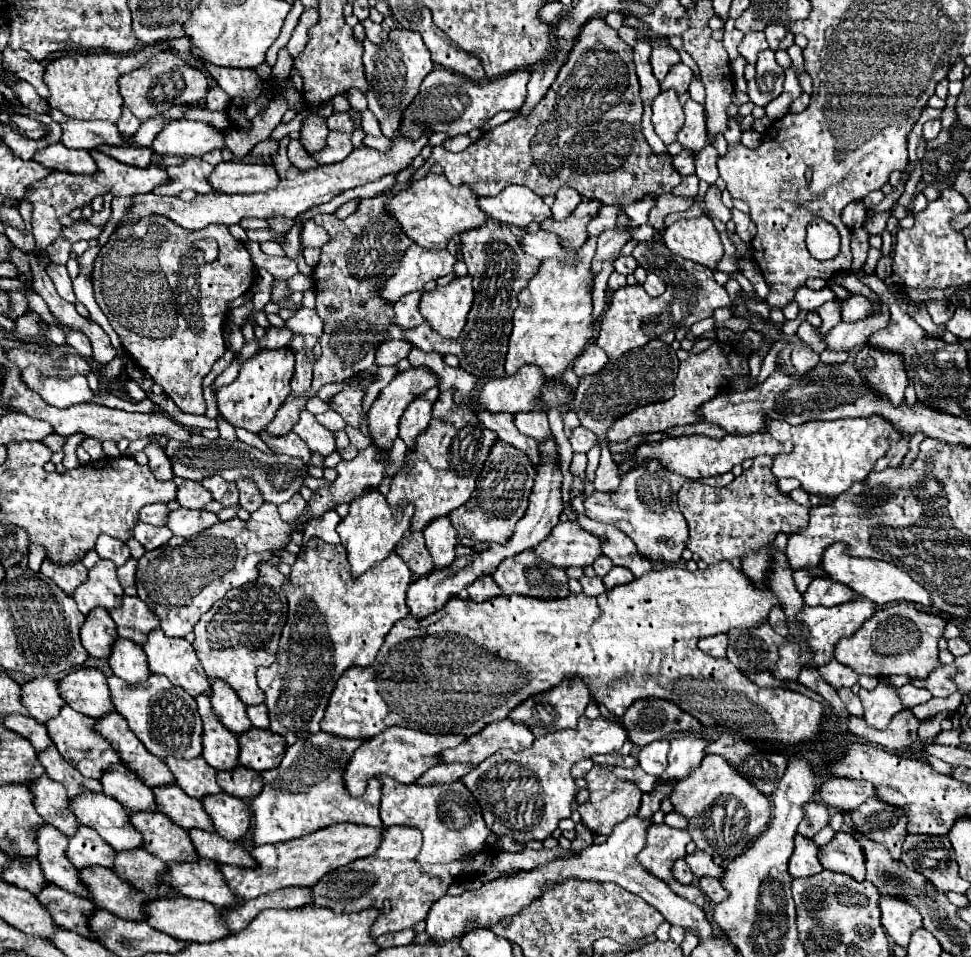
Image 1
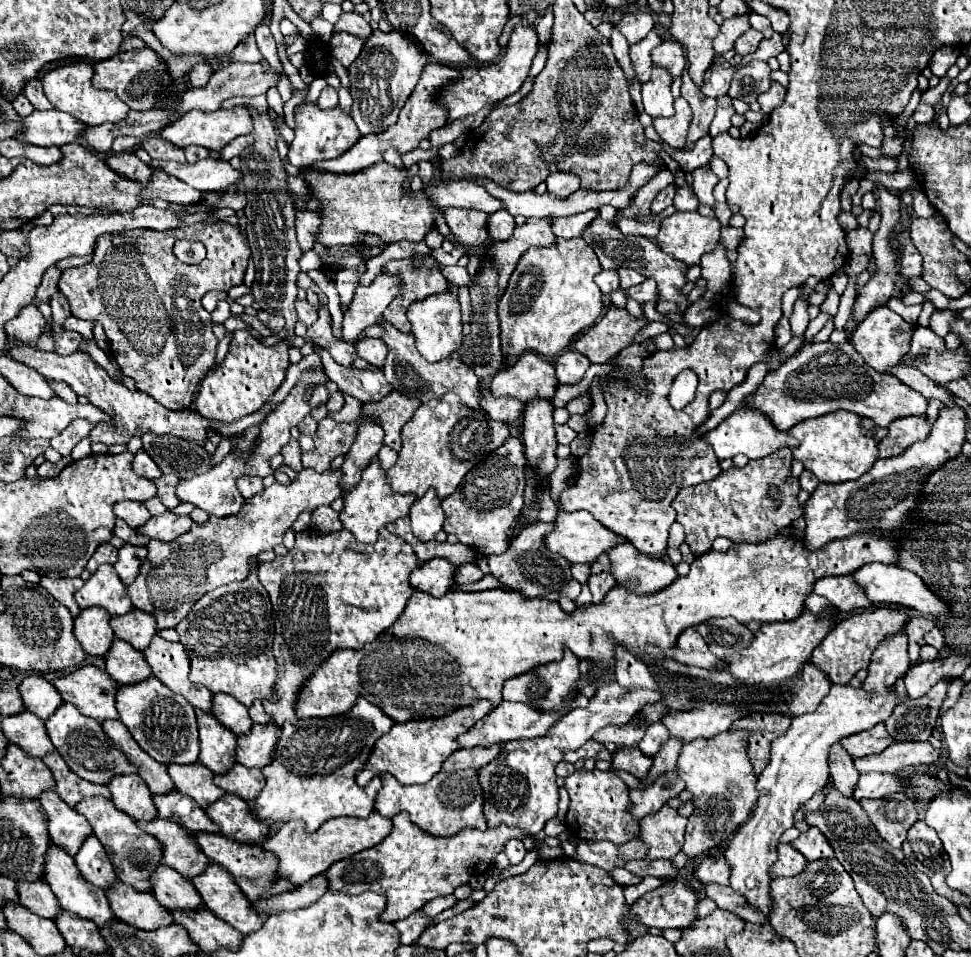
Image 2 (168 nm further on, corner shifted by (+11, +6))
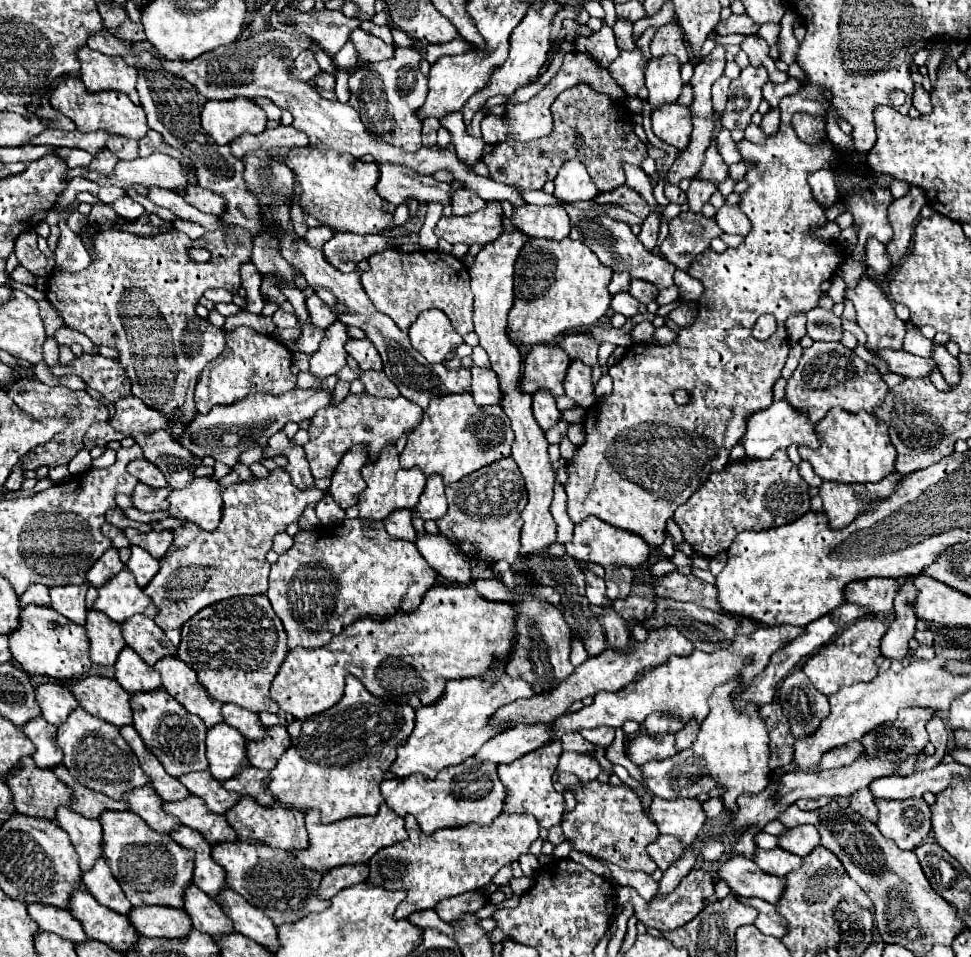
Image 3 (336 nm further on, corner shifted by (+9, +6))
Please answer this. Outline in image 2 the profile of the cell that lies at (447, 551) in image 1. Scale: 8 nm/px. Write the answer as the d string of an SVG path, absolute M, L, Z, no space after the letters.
M426 491L424 497L412 503L410 521L412 521L412 533L416 535L416 539L422 539L422 541L434 539L434 535L442 529L442 523L444 523L444 511L440 507L440 499L436 497L436 491Z

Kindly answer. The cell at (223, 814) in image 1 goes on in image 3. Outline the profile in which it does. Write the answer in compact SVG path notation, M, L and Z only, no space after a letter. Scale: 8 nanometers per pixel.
M244 797L240 803L236 803L228 813L226 819L230 827L238 833L238 839L250 839L260 841L276 849L288 849L288 851L300 851L300 847L306 847L308 843L308 831L304 827L304 811L290 811L286 807L264 807L256 803L252 797Z

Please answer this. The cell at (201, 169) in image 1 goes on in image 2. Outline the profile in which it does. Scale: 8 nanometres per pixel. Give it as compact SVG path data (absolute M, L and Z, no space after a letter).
M152 135L148 137L146 141L142 141L142 149L148 151L148 155L152 159L158 159L158 161L178 161L178 163L186 163L186 157L184 157L184 151L164 139L160 139L158 135Z

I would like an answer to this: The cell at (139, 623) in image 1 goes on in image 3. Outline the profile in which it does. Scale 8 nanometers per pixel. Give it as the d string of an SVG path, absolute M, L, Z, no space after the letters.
M134 615L122 625L126 645L134 649L150 667L164 657L176 657L176 647L164 631L146 615Z

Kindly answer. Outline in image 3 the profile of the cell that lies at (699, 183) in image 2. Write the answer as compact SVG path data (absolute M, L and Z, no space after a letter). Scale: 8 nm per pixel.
M710 145L710 147L706 149L704 163L702 163L702 167L700 167L700 171L698 171L696 177L698 177L698 179L708 179L708 181L712 181L712 183L722 183L728 175L730 175L730 169L728 169L728 165L724 163L722 155L718 153L716 145Z

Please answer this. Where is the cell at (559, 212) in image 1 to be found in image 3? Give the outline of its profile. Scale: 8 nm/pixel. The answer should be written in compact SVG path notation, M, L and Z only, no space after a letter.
M570 159L568 163L564 163L560 167L554 183L556 183L556 193L554 195L560 201L566 201L566 203L592 201L592 199L596 199L598 195L604 193L594 185L586 167L582 163L578 163L578 159Z

